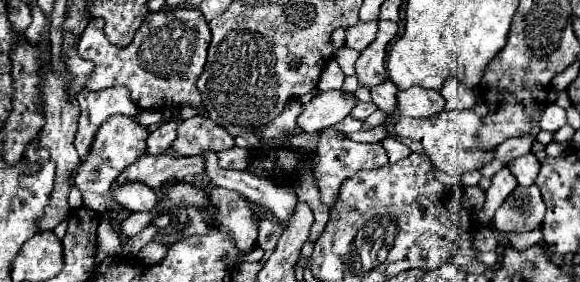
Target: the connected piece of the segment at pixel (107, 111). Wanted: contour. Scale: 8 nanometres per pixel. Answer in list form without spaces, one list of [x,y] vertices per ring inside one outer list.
[[[112,86],[100,92],[82,90],[76,94],[80,104],[80,118],[78,118],[78,132],[76,132],[76,150],[84,160],[90,154],[92,142],[96,138],[98,128],[114,114],[134,116],[138,108],[130,100],[130,90],[126,86]]]

